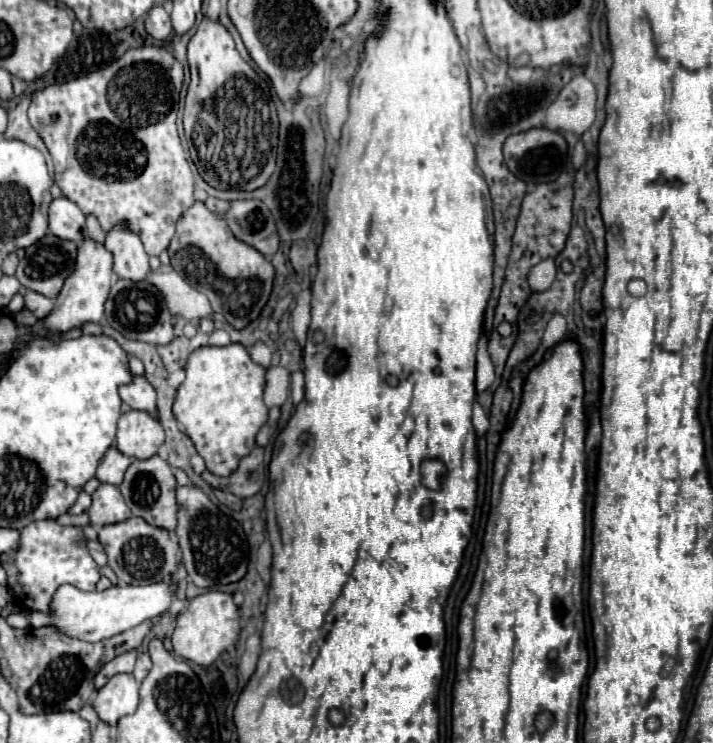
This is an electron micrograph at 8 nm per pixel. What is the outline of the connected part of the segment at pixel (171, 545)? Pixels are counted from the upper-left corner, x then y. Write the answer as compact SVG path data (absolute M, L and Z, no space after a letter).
M129 518L119 524L103 526L99 530L99 542L107 552L109 566L123 584L141 586L153 582L167 582L171 574L177 570L177 540L171 536L169 530L151 526L143 518Z

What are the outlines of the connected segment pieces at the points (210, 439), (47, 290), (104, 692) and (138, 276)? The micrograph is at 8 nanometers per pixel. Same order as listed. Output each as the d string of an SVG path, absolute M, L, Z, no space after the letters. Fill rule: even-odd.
M229 344L229 346L201 346L187 358L185 364L185 380L177 390L173 414L177 422L185 428L187 436L193 440L199 456L205 460L209 472L217 476L229 476L237 470L239 460L251 452L255 446L255 434L267 422L267 406L263 402L263 388L265 388L265 368L255 364L245 350L243 344Z
M47 234L25 250L25 258L21 258L21 262L17 266L17 278L27 290L39 292L47 298L55 298L59 294L65 278L75 270L75 258L77 258L75 242L61 240L61 238L55 238L53 234Z
M115 674L107 680L103 688L95 692L91 706L95 708L97 716L105 724L115 724L121 716L133 714L139 702L139 682L135 682L133 674Z
M113 228L107 234L105 248L113 254L113 272L123 280L145 280L149 274L149 256L143 250L137 234L125 228Z

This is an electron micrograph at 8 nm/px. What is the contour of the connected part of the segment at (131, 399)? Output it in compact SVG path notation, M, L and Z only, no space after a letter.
M131 376L129 384L119 386L119 396L123 404L133 410L145 410L155 414L157 412L157 394L155 388L145 380L145 376Z

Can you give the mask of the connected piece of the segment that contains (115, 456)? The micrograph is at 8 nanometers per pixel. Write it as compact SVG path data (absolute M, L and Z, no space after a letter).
M113 444L105 456L101 458L99 462L99 468L97 468L97 478L103 482L103 484L113 484L113 486L119 486L119 482L123 482L123 474L127 470L127 466L131 464L131 458L127 458L125 454L121 454L117 450L117 446Z

